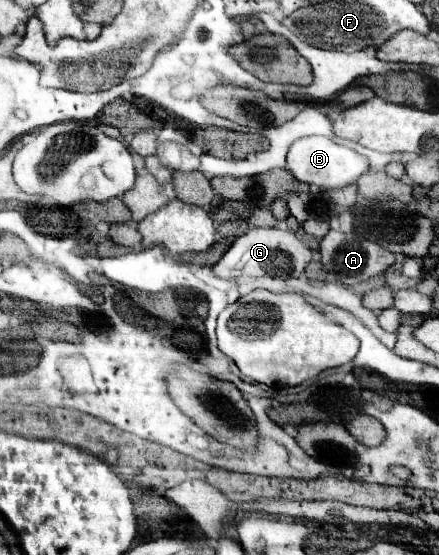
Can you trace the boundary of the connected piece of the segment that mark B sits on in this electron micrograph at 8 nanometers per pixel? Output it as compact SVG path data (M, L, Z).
M307 136L307 138L297 140L289 148L289 152L287 152L287 168L291 170L291 174L299 182L315 184L321 190L329 190L329 188L345 188L347 184L355 184L359 180L359 176L363 176L371 168L371 164L363 154L355 152L353 148L341 146L341 144L333 142L331 138Z

